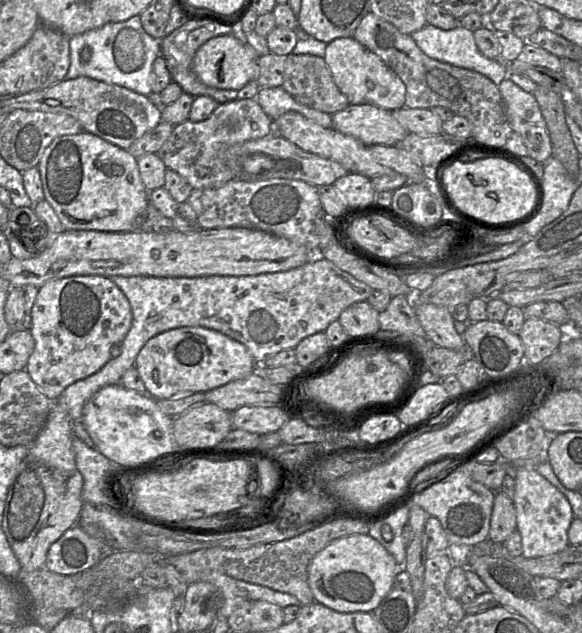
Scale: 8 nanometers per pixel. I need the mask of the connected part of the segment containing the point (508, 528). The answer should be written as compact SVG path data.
M494 491L495 498L490 520L488 539L504 543L517 529L516 509L513 500L502 491Z

